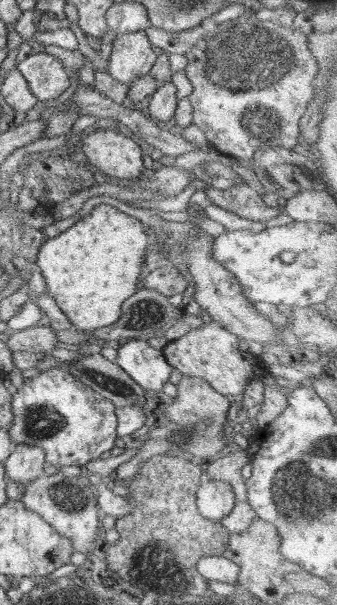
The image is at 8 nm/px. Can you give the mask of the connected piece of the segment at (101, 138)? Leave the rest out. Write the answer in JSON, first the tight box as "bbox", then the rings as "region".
{"bbox":[82,130,146,179],"region":[[[100,130],[90,135],[82,136],[82,149],[88,161],[98,167],[102,173],[118,179],[134,179],[142,174],[142,153],[146,149],[139,140],[124,137],[116,131]]]}

